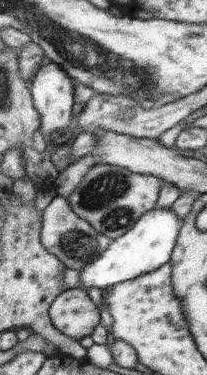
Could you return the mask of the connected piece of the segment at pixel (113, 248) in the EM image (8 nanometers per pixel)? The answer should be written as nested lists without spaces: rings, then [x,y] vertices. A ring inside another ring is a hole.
[[[156,206],[146,212],[129,232],[113,240],[111,246],[95,262],[80,271],[80,288],[97,288],[105,292],[117,284],[160,270],[172,260],[182,225],[180,216],[172,207]]]

